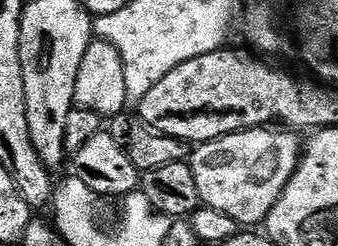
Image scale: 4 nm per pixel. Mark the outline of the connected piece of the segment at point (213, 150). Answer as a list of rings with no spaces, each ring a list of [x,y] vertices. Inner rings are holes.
[[[271,127],[247,128],[244,132],[226,134],[222,138],[199,145],[191,153],[190,163],[194,174],[194,186],[200,195],[201,205],[234,218],[237,225],[259,225],[268,217],[274,202],[278,202],[284,187],[290,182],[294,170],[300,164],[302,140],[296,136],[299,135],[292,130],[273,130]]]

